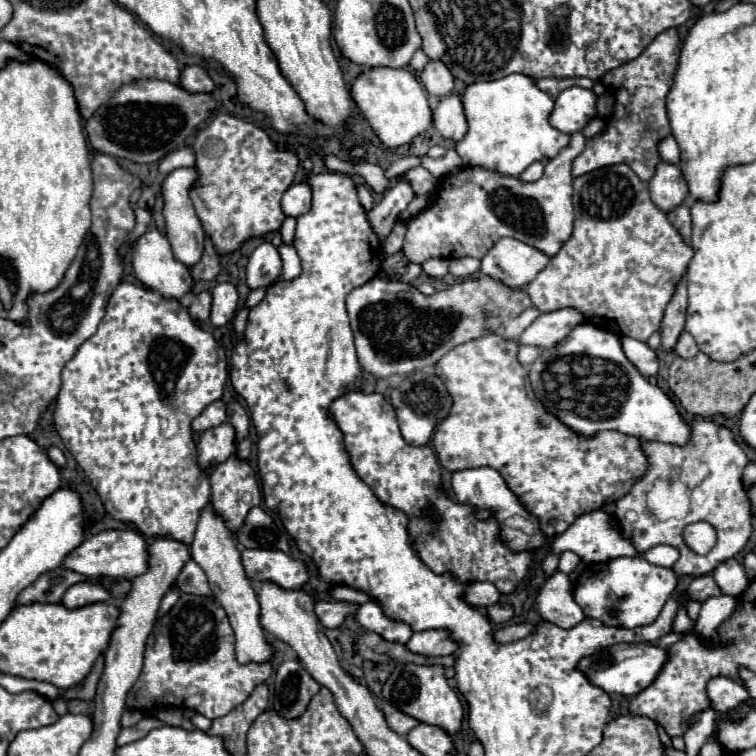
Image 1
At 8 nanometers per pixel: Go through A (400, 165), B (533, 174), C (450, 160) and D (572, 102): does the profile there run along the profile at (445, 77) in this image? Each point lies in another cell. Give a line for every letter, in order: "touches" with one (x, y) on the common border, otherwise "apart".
A: apart
B: apart
C: apart
D: apart

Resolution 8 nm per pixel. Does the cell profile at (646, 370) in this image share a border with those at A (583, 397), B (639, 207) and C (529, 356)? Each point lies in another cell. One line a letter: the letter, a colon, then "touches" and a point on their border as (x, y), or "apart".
A: touches (629, 359)
B: touches (633, 338)
C: apart

